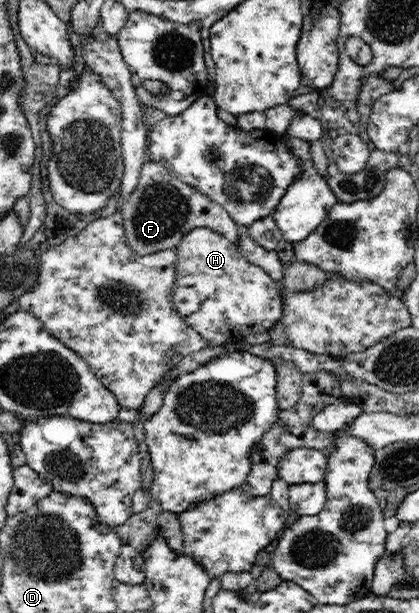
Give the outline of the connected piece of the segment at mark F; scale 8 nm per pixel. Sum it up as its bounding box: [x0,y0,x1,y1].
[119,160,242,256]

